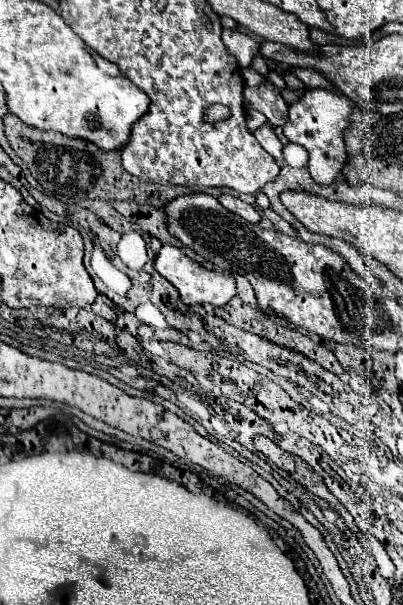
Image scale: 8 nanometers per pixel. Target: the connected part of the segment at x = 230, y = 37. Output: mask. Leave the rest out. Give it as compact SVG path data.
M223 29L222 40L231 55L237 57L239 67L249 67L253 57L259 53L260 43L238 30Z

